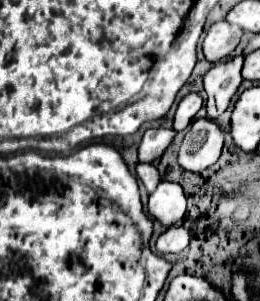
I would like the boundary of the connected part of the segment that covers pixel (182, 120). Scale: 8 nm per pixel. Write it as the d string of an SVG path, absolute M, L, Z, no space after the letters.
M186 94L182 98L182 102L178 104L178 110L176 110L176 116L174 116L174 130L184 130L190 120L196 116L196 112L202 108L202 96L200 94Z

